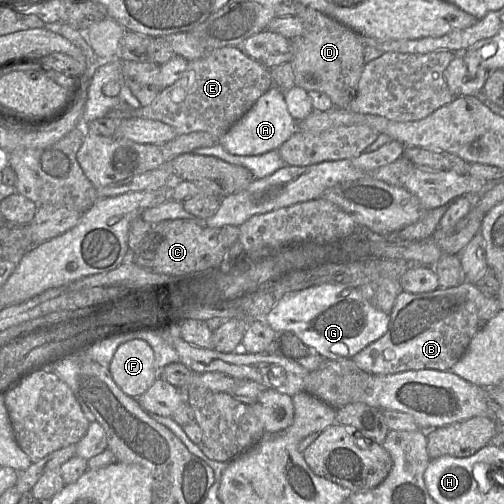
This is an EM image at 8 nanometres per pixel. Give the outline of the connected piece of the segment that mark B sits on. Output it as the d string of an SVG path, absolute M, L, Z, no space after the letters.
M464 280L458 286L425 293L401 291L390 314L386 333L352 357L363 371L375 375L392 375L415 370L450 371L463 356L470 341L483 325L501 310L497 297L483 294L475 283Z

